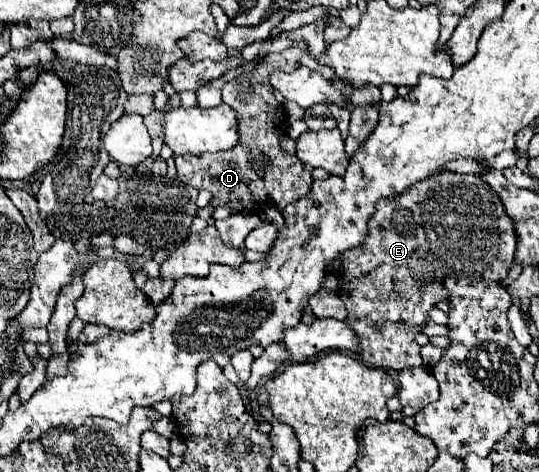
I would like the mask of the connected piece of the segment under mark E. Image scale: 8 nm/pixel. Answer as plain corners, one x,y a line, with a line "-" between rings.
453,171
439,173
427,181
421,181
419,185
413,185
393,201
379,201
377,211
369,221
369,235
365,243
341,255
345,267
341,273
339,297
349,313
345,323
355,329
361,343
361,353
357,357
365,365
395,371
423,365
419,345
413,339
429,321
429,311
435,309
439,301
447,301
443,279
465,277
471,281
501,281
511,269
513,255
513,223
507,217
499,195
479,175
459,175

